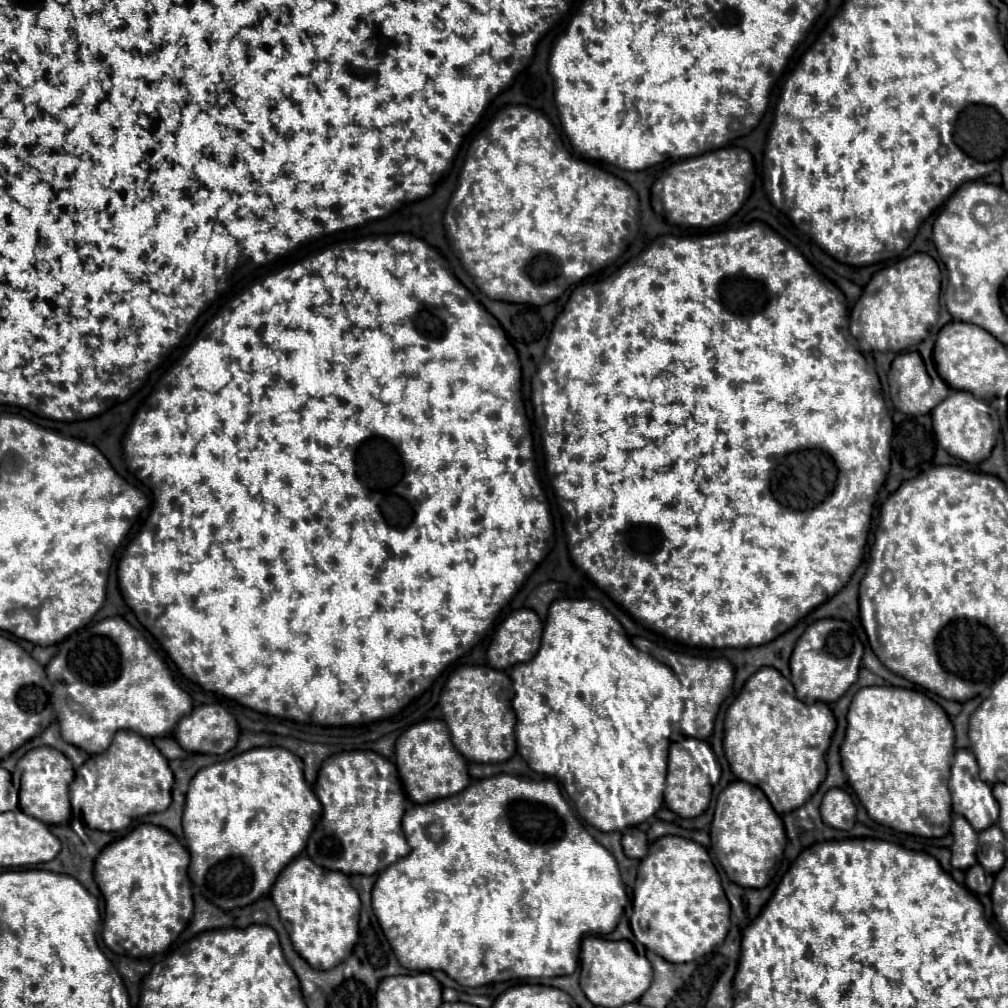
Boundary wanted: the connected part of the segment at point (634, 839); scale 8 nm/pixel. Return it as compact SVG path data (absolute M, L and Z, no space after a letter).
M628 828L622 836L622 846L624 846L624 854L628 858L644 858L646 848L648 848L646 834L638 828Z

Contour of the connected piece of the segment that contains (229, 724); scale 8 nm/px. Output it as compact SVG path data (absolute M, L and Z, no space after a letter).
M204 704L196 706L188 718L182 718L176 726L176 740L188 752L202 752L202 754L226 754L238 742L238 722L236 718L222 708L220 704Z

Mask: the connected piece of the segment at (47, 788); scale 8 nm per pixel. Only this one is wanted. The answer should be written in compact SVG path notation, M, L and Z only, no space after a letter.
M48 746L32 748L30 752L26 752L26 754L20 758L20 762L17 763L15 770L11 773L11 786L8 793L8 804L10 804L10 810L4 810L4 812L21 811L26 812L28 816L34 816L34 818L46 822L46 824L68 824L68 820L70 820L70 798L68 798L68 786L70 786L72 780L74 780L74 766L72 766L72 762L70 762L60 750L54 750L54 748L48 748Z

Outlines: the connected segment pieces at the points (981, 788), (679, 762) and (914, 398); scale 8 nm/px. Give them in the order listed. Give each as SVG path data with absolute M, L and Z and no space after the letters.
M956 750L948 788L952 794L952 810L968 818L976 832L986 830L997 821L999 805L992 787L980 780L978 762L970 750Z
M680 742L670 744L664 804L682 818L696 818L708 808L710 796L710 778Z
M900 352L890 370L900 386L898 410L904 414L930 414L930 410L942 402L950 388L941 379L933 382L918 352Z

